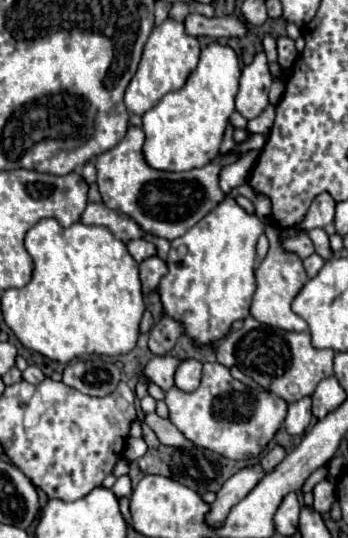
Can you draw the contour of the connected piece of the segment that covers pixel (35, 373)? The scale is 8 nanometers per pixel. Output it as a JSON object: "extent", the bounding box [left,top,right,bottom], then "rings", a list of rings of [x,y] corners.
{"extent":[22,366,46,384],"rings":[[[28,366],[28,368],[22,372],[22,378],[24,378],[26,382],[30,382],[30,384],[40,384],[46,376],[42,374],[40,368],[36,368],[36,366]]]}

